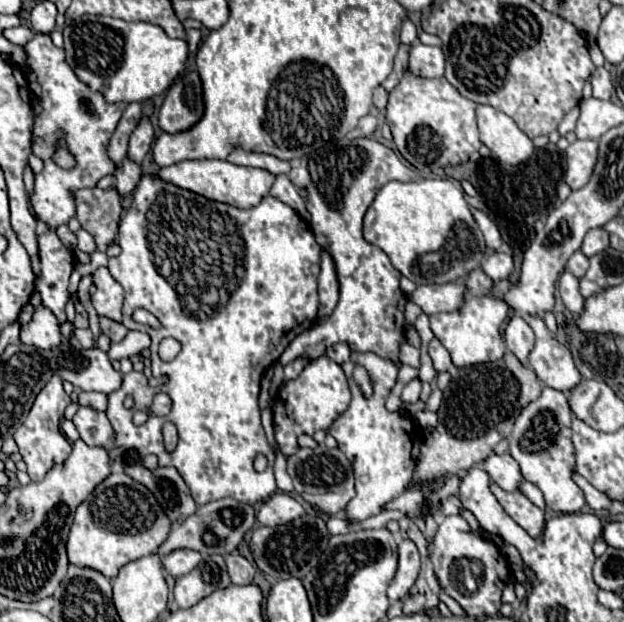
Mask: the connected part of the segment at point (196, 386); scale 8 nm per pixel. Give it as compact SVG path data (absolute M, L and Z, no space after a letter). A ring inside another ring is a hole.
M142 175L134 191L134 201L120 221L118 245L122 247L122 253L110 259L108 271L126 291L122 325L126 329L138 329L150 335L152 375L160 377L166 373L170 377L170 383L154 389L148 385L143 372L132 370L123 375L122 387L110 393L108 397L106 415L114 427L114 445L112 449L108 449L110 465L122 461L124 453L128 451L136 451L138 459L144 459L144 455L156 455L160 467L170 465L178 469L198 505L206 505L210 501L224 497L232 497L238 499L240 503L250 505L266 501L270 495L276 493L276 481L272 473L274 453L266 441L260 423L260 407L258 407L260 379L264 371L280 357L286 345L316 321L318 313L316 273L320 273L320 247L310 227L292 207L278 201L276 197L264 197L262 203L252 209L238 209L226 203L210 201L188 189L180 189L160 179L158 175ZM154 247L194 247L200 251L200 255L196 253L196 257L200 259L198 263L202 267L202 277L198 279L204 281L194 281L184 301L178 297L176 289L158 273L152 255ZM138 307L154 313L160 319L162 329L132 327L132 313ZM164 337L174 337L182 345L178 357L168 363L164 363L158 357L158 343ZM162 389L172 399L172 411L166 417L150 415L144 425L136 427L132 423L132 413L134 411L150 413L152 397ZM126 395L134 397L136 401L134 409L126 409L122 405ZM166 421L174 423L178 429L178 445L172 455L168 455L162 441L162 425ZM258 453L262 453L268 459L266 473L258 473L254 469L254 459Z

